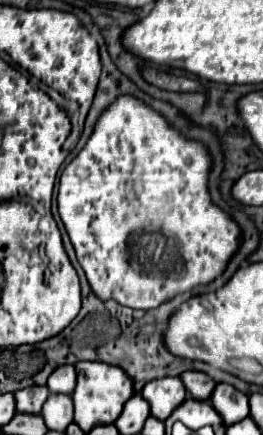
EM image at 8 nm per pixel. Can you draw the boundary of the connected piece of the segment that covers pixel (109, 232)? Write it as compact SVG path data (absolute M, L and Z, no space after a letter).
M120 96L108 106L86 146L64 168L58 190L60 218L98 298L112 298L122 306L150 310L222 274L228 258L240 244L240 228L210 202L206 188L208 172L210 158L204 146L182 138L158 112L140 100Z

